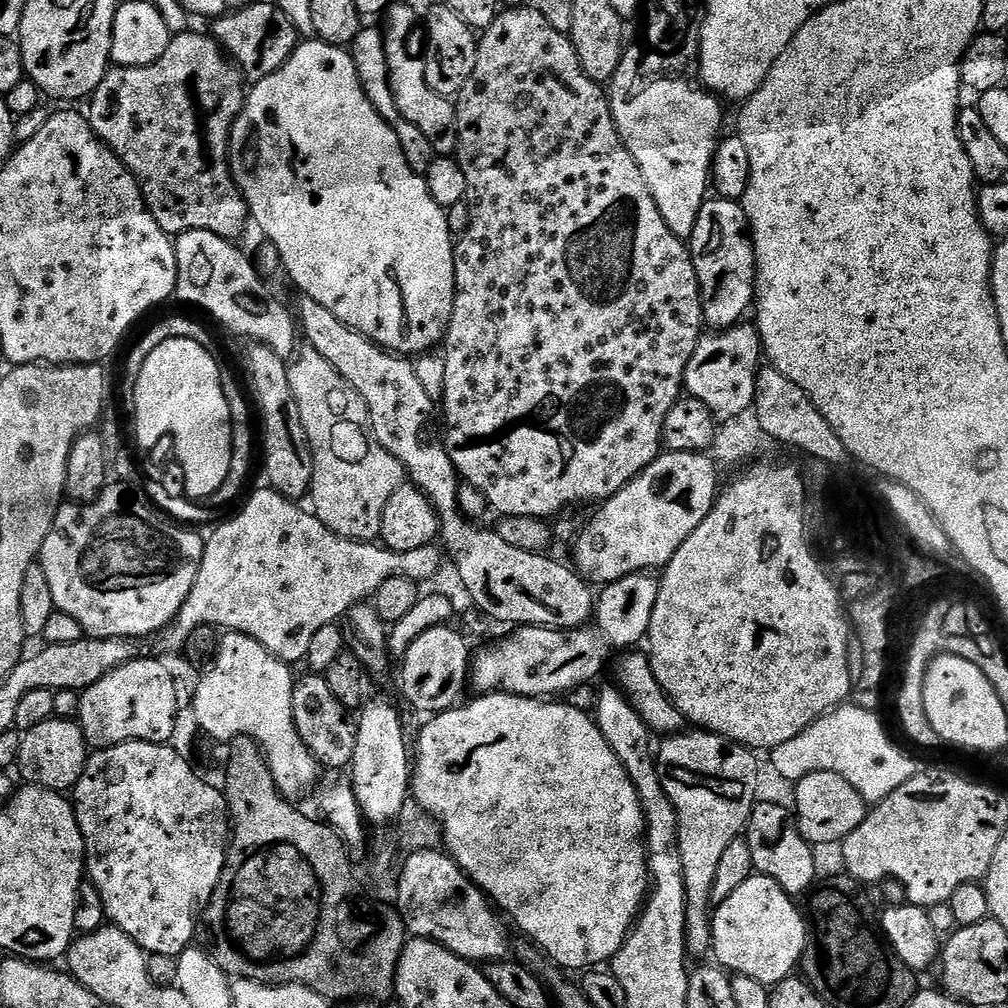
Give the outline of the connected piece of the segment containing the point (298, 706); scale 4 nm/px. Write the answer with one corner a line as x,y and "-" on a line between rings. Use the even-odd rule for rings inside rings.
307,675
300,676
293,686
293,714
298,734
320,766
347,769
354,758
357,721
353,713
330,694
330,686
323,675

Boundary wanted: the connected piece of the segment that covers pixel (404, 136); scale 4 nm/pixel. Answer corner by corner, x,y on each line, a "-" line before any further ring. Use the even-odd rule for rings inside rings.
361,27
360,33
350,46
350,51
354,70
358,70
358,82
362,82
362,90
366,90
366,98
370,98
370,106
374,106
374,110
378,110
380,117
392,127
394,134
398,134
402,154
406,154
406,162
410,162
410,170
426,174
437,155
430,146
430,138
426,138
426,134
422,134
418,126
406,122
406,118
402,118
398,110
398,102
394,100
394,90
390,88
390,66
386,66
386,42
383,31
379,27

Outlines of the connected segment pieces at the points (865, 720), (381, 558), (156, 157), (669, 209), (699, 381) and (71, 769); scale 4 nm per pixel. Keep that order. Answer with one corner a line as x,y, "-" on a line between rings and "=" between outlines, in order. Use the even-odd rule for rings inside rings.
855,706
833,708
802,730
798,738
790,738
790,742
782,742
782,746
771,749
772,768
789,782
801,780
806,774
815,772
838,774
846,778
846,782
850,782
850,786
854,786
864,800
884,800
916,775
918,765
888,737
880,718
877,713
=
267,486
261,488
261,492
243,501
244,509
233,520
226,521
212,537
207,537
198,578
194,578
194,586
182,610
159,633
158,641
166,651
183,649
194,630
215,626
222,628
220,630
248,635
280,661
296,666
299,660
301,663
307,657
310,641
318,630
322,630
322,626
343,621
350,609
375,597
378,586
382,586
386,578
401,576
423,582
434,579
440,572
441,549
436,544
418,546
418,550
395,552
380,542
348,540
330,531
307,507
287,500
=
189,30
173,35
166,54
150,66
109,67
87,101
86,115
96,137
140,183
144,204
164,232
175,238
186,230
210,230
210,234
235,241
250,224
248,204
232,176
232,163
228,161
232,127
242,110
245,95
242,73
224,49
211,35
=
692,48
688,50
688,54
690,54
688,60
672,60
672,62
664,60
662,64
650,62
642,68
644,60
638,60
636,52
630,52
624,63
619,63
608,84
609,104
618,134
626,150
630,150
634,162
638,162
642,178
646,178
646,186
650,186
650,194
658,206
658,214
662,214
666,226
670,226
672,233
681,238
690,236
699,210
702,209
704,201
709,199
712,159
716,156
716,145
720,143
722,133
725,131
723,130
725,105
721,97
694,92
688,84
694,82
=
739,322
724,331
701,335
686,366
684,392
698,398
698,402
706,402
720,422
742,415
756,402
756,376
762,367
762,345
755,323
746,323
=
53,718
34,726
20,737
20,759
18,769
29,785
50,788
61,794
75,789
82,778
90,749
84,741
84,731
72,718

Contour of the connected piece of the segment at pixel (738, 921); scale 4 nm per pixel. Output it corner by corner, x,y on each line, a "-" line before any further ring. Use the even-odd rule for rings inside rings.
753,874
734,894
726,898
726,902
715,905
712,914
712,952
716,956
715,963
732,974
746,978
754,978
754,982
762,982
769,986
780,984
797,971
804,959
804,947
808,937
808,925
804,923
803,911
797,901
789,896
774,878

